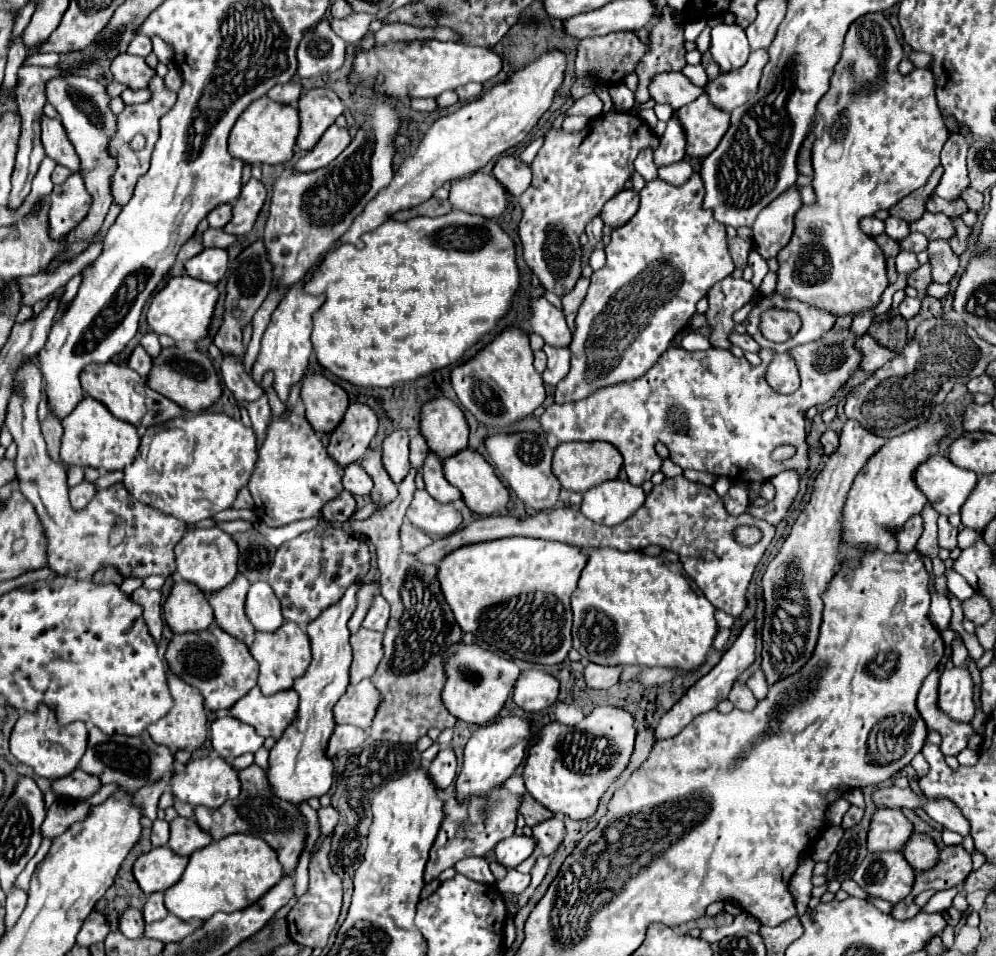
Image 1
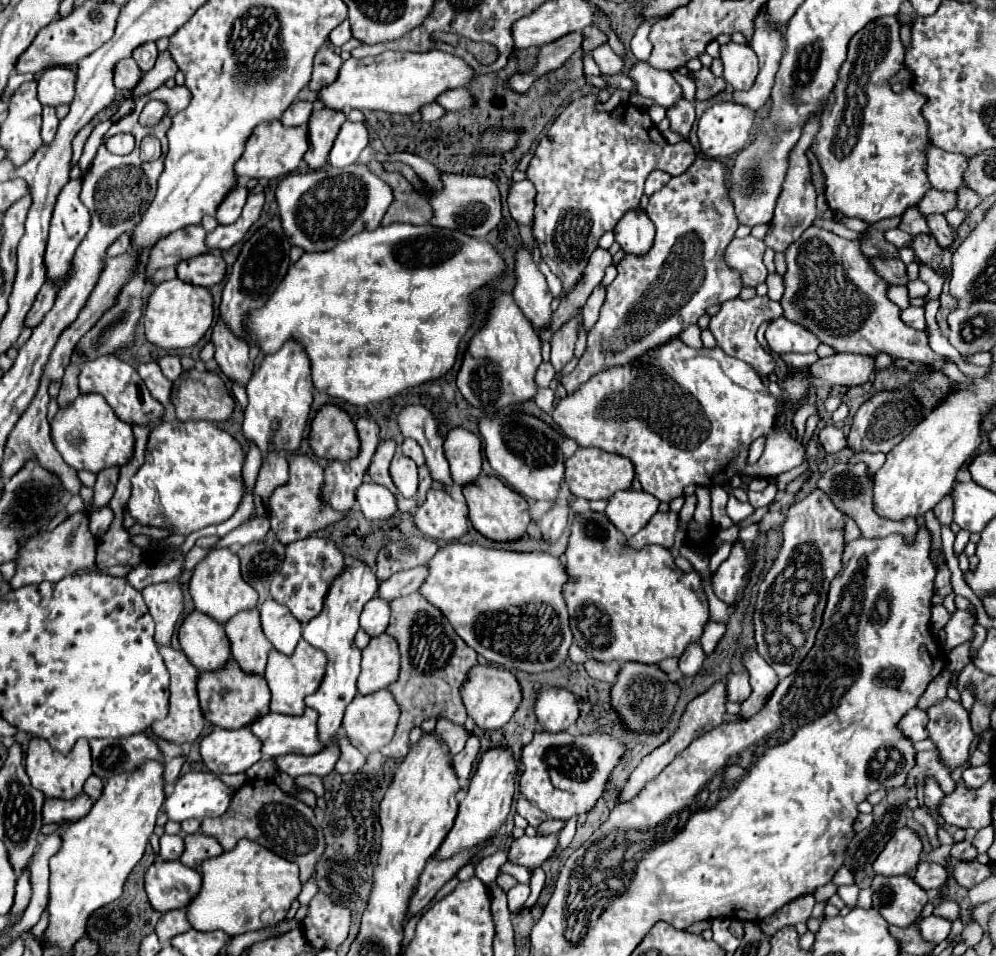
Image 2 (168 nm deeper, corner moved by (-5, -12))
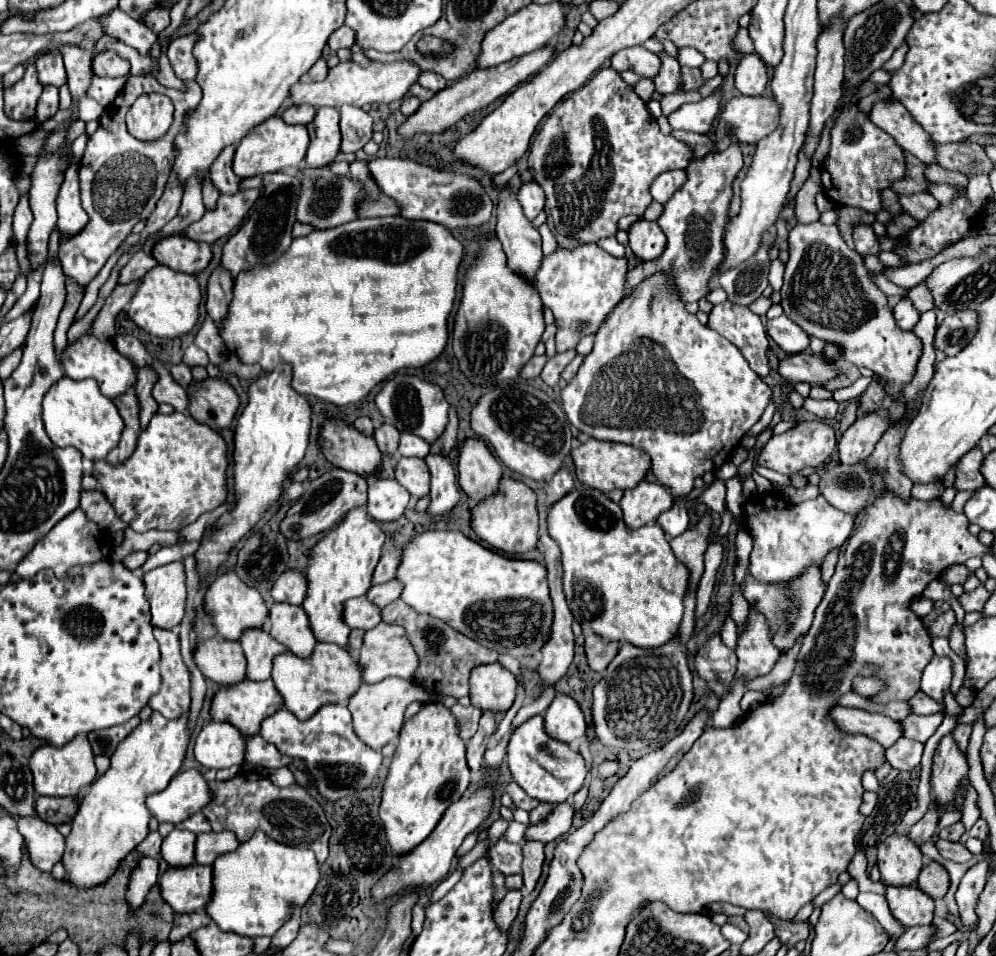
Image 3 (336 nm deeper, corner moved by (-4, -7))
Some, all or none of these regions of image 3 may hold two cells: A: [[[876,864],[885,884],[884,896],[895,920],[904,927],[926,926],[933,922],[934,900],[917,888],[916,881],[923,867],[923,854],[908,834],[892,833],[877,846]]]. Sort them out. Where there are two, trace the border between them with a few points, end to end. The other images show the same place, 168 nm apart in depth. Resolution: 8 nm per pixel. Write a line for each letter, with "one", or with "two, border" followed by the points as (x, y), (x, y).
A: two, border (915, 884), (888, 884), (886, 886)

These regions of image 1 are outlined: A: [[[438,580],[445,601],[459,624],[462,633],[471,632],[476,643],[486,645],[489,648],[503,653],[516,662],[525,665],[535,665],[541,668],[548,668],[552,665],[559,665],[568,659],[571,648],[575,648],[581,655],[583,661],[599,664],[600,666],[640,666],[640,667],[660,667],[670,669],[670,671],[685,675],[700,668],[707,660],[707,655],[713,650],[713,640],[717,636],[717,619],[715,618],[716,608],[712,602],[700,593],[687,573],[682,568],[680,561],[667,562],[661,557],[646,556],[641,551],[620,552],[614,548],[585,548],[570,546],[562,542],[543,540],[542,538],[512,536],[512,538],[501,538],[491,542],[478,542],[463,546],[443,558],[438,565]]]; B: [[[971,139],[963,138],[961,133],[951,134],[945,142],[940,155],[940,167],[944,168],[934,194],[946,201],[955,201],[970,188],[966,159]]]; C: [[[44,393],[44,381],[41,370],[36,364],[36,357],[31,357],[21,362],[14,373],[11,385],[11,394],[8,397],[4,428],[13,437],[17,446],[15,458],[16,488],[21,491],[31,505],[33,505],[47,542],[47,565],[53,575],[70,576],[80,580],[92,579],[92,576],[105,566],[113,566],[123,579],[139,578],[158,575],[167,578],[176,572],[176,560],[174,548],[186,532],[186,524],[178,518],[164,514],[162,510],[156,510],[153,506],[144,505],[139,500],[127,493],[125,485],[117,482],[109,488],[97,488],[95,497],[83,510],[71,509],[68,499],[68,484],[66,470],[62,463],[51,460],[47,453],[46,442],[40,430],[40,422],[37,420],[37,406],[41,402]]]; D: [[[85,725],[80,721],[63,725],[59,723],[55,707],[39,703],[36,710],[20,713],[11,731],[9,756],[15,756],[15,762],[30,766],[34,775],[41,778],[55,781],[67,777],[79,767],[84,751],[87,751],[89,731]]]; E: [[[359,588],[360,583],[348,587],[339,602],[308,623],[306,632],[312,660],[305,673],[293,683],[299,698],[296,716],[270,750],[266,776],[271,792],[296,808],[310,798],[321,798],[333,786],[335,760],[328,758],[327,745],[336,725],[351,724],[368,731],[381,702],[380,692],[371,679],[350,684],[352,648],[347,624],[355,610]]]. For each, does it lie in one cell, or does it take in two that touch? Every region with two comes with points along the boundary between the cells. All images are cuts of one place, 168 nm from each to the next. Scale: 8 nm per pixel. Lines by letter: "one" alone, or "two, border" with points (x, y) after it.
A: two, border (582, 549), (587, 556), (586, 563), (569, 598), (572, 646)
B: one
C: one
D: one
E: two, border (350, 684), (332, 708), (336, 724)

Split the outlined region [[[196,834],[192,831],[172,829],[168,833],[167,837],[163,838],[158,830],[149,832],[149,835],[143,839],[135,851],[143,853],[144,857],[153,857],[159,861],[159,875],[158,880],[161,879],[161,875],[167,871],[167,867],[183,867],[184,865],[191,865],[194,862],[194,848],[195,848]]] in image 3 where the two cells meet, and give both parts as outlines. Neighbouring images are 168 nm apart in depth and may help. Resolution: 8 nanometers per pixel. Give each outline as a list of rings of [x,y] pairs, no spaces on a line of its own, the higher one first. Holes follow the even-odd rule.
[[[172,829],[161,843],[162,858],[171,867],[183,867],[194,862],[196,834],[192,831]]]
[[[158,830],[149,832],[149,835],[143,839],[141,843],[137,847],[135,847],[135,851],[139,851],[139,853],[143,853],[144,857],[153,857],[159,861],[159,875],[157,876],[158,880],[161,879],[161,875],[165,871],[167,871],[167,867],[170,866],[168,863],[162,858],[161,853],[161,843],[163,843],[163,837],[159,833]]]

